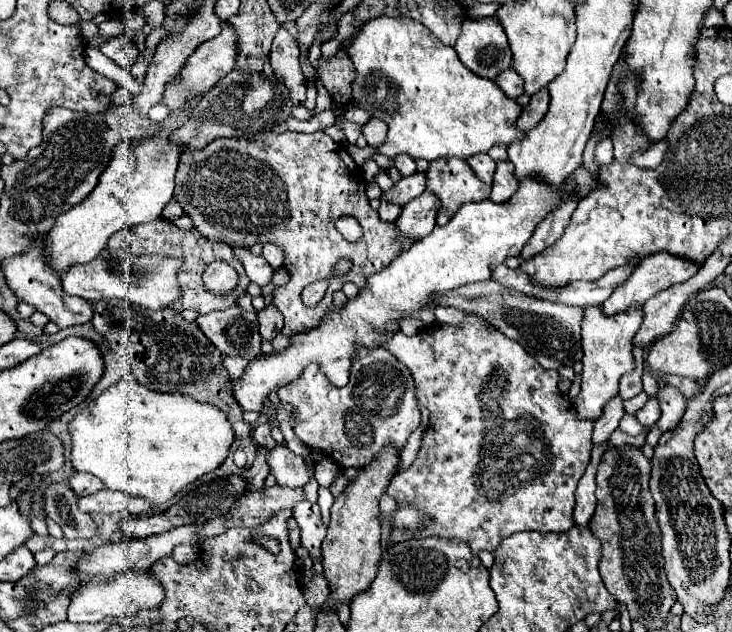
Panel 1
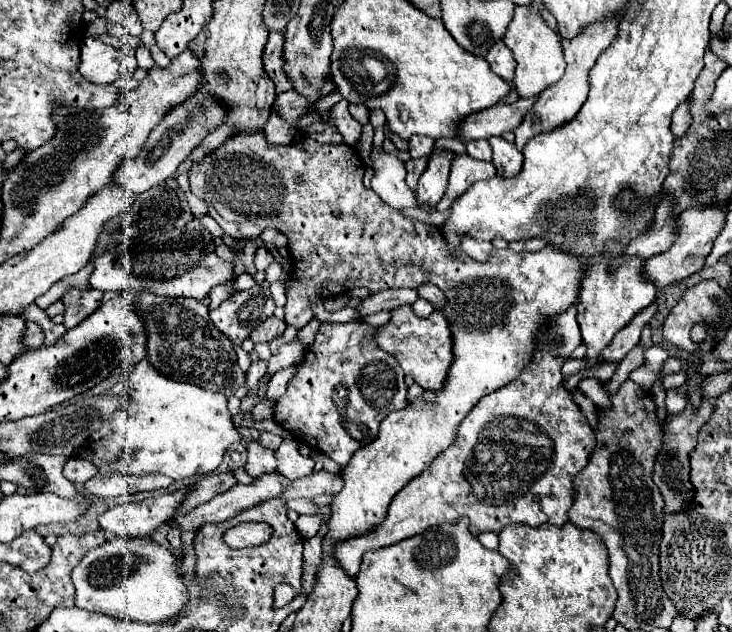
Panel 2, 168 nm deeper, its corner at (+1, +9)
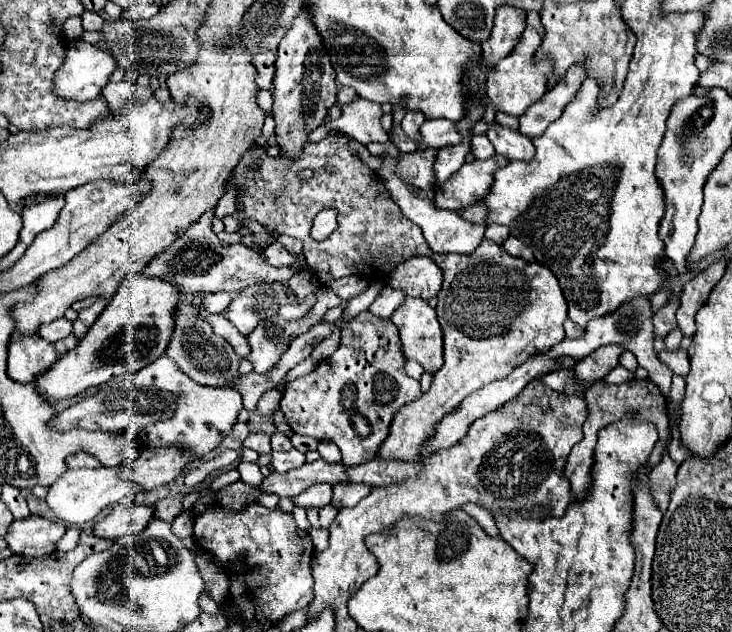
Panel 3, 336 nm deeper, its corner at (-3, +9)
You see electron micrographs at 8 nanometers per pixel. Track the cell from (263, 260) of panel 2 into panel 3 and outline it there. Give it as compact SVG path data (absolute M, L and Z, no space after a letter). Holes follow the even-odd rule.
M276 241L276 243L272 243L268 249L264 249L264 251L262 251L262 257L264 257L270 265L274 265L274 267L300 265L302 269L306 269L306 261L304 261L304 257L302 257L302 255L288 253L288 251L278 243L278 241Z

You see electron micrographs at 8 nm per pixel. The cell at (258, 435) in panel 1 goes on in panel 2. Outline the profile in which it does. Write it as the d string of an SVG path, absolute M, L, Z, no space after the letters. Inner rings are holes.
M260 431L260 443L268 449L278 449L280 443L282 443L282 437L280 435L274 435L274 433L266 433L266 431Z

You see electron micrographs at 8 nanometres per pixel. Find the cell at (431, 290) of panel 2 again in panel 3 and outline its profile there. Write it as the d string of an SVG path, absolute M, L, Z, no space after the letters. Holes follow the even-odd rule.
M412 257L388 275L388 285L402 289L408 297L432 299L442 287L442 269L430 257Z

